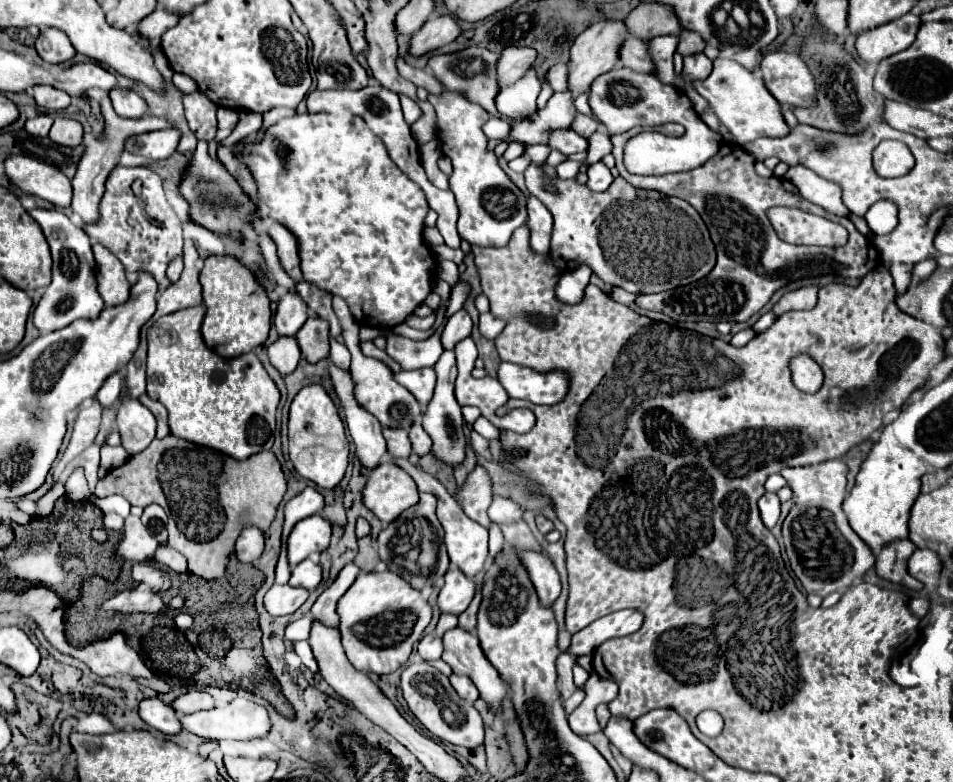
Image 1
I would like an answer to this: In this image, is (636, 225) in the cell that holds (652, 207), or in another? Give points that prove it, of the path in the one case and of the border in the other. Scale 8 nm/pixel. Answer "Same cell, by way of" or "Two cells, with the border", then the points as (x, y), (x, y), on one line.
Same cell, by way of (649, 218)

